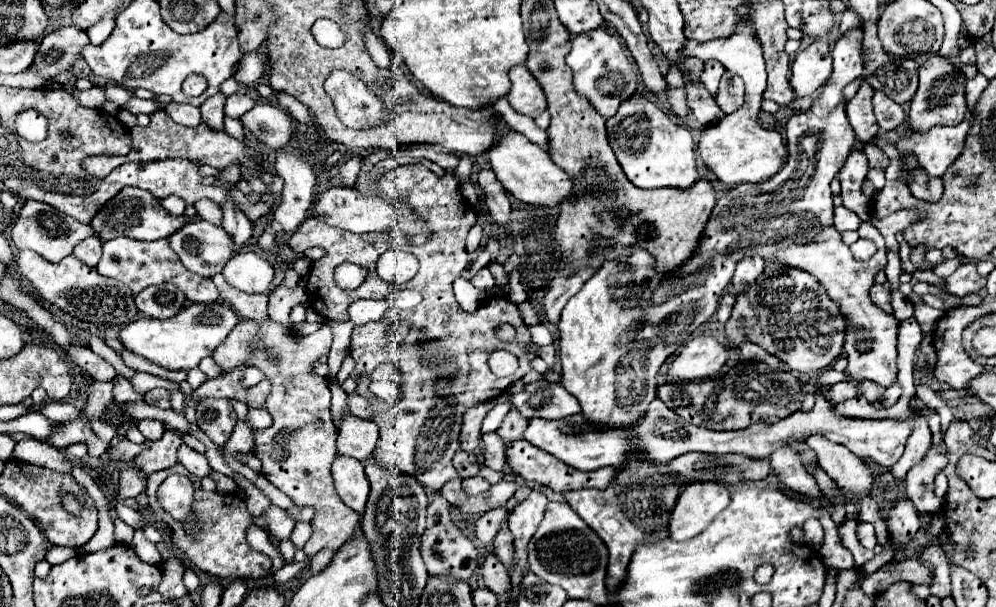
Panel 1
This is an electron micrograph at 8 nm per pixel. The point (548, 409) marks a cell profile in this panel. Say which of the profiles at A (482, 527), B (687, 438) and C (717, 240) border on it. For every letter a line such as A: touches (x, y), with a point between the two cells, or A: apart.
A: apart
B: touches (553, 420)
C: touches (572, 395)

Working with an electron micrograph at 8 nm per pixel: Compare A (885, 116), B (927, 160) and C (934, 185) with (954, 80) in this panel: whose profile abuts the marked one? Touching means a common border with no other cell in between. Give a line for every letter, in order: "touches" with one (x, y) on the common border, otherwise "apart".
A: touches (907, 113)
B: touches (939, 125)
C: apart

